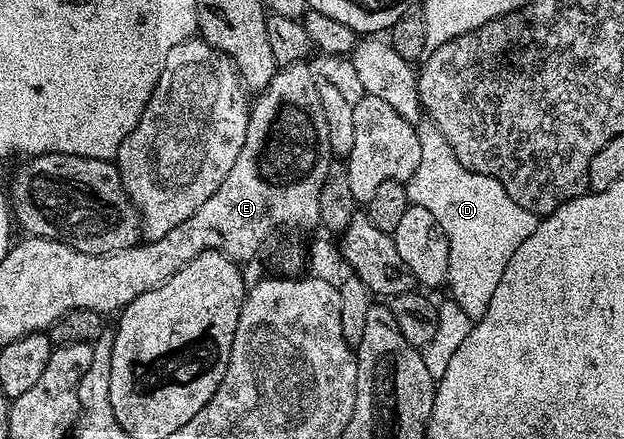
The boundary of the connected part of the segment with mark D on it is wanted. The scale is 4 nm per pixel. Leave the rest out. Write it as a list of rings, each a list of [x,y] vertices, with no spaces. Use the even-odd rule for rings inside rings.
[[[419,120],[416,132],[420,139],[420,163],[416,163],[416,171],[404,182],[406,194],[411,205],[424,207],[432,214],[448,239],[449,296],[464,315],[480,318],[488,311],[488,303],[492,303],[492,294],[500,284],[504,267],[508,267],[508,259],[536,231],[539,214],[524,211],[496,179],[464,167],[434,121]]]

